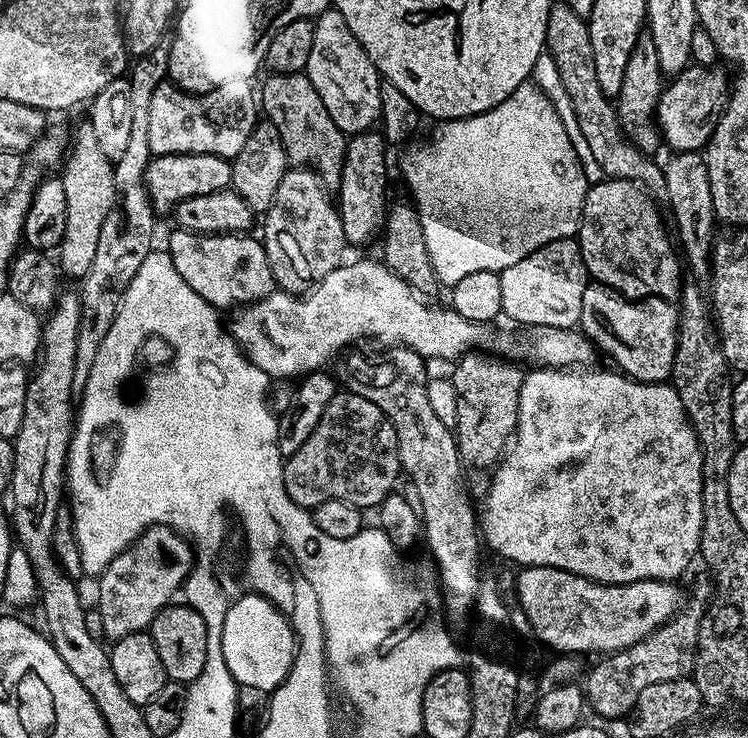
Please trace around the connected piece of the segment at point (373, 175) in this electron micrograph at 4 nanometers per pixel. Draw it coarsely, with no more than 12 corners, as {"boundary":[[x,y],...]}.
{"boundary":[[380,130],[348,140],[338,185],[349,245],[381,235],[389,145]]}

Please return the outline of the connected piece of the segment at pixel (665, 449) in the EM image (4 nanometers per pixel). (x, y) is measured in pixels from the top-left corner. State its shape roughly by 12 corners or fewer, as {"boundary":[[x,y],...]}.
{"boundary":[[537,367],[482,540],[679,581],[702,450],[671,383]]}

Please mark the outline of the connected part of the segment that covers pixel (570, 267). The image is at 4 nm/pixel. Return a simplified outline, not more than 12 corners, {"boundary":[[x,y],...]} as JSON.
{"boundary":[[579,239],[500,273],[517,325],[575,329],[590,277]]}

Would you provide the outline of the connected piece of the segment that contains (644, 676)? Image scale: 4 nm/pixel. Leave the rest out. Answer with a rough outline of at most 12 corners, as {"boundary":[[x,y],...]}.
{"boundary":[[693,582],[680,611],[597,659],[586,700],[627,717],[646,686],[691,677],[714,591]]}

